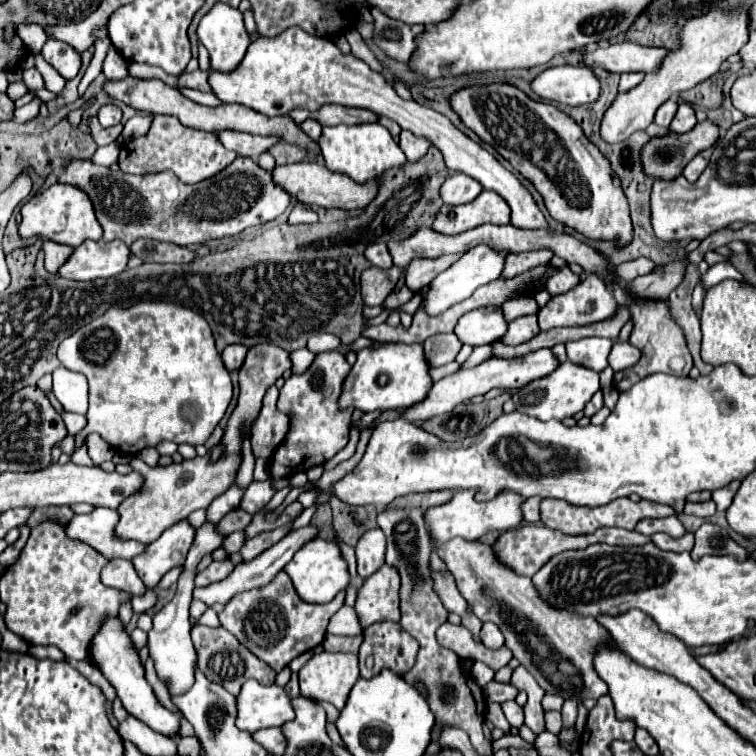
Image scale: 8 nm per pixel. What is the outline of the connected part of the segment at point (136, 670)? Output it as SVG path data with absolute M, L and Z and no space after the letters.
M110 619L100 627L96 637L92 639L90 657L92 657L94 665L98 665L98 669L104 673L104 677L114 685L114 689L116 689L116 693L118 693L118 697L120 697L120 701L128 713L132 713L134 717L144 721L156 733L162 733L168 737L174 737L178 733L180 713L172 713L172 711L164 709L158 703L158 699L154 697L152 687L148 685L148 681L144 677L144 667L140 665L138 653L132 649L132 643L130 643L128 633L124 631L120 619Z

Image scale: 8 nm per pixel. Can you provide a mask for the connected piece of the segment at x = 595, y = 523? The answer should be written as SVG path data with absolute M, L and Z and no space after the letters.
M620 497L620 499L610 501L608 505L600 505L600 507L578 507L578 505L570 505L568 501L558 501L558 499L542 499L542 503L540 503L540 521L546 527L558 529L566 535L590 535L600 527L634 529L636 523L644 517L668 517L674 513L676 511L672 505L662 505L662 503L648 501L648 499L640 499L634 503L628 497Z

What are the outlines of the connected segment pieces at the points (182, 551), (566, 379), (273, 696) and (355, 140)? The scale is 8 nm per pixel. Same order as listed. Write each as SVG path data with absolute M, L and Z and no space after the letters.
M182 519L180 523L168 527L154 543L150 543L144 555L132 561L148 589L156 587L160 577L168 573L172 567L184 565L194 541L194 533L196 531L188 523L188 519Z
M564 361L550 375L536 379L530 385L524 385L522 389L518 389L512 395L512 401L516 405L516 411L520 411L520 413L526 413L540 421L548 421L548 419L562 421L562 419L574 417L578 411L582 411L584 405L590 401L592 393L596 393L598 389L600 389L600 381L598 381L596 371L584 369L582 365L576 365L572 361Z
M246 681L236 697L236 727L254 733L264 727L280 727L294 717L290 697L278 685Z
M364 123L364 125L332 125L322 129L320 149L326 161L326 167L334 173L344 173L356 183L368 183L384 175L394 167L402 167L406 157L398 143L392 139L390 131L380 123Z

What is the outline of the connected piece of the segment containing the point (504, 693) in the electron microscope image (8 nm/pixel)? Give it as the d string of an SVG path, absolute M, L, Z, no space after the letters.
M490 681L488 685L484 685L484 695L486 695L486 703L504 703L504 701L516 699L518 689L512 687L510 683Z

